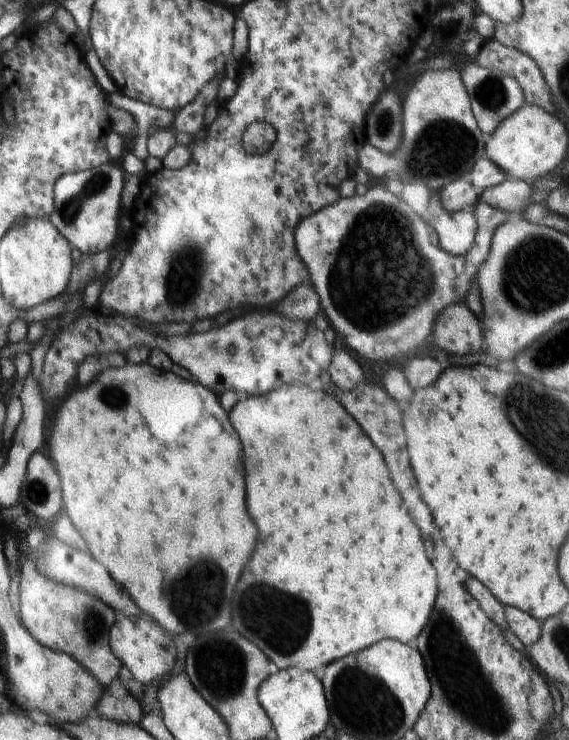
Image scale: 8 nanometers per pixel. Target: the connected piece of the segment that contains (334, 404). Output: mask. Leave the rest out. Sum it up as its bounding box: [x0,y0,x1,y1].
[228,385,438,679]

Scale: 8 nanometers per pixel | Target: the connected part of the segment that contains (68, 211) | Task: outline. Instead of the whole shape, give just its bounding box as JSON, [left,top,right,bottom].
[49,160,125,254]

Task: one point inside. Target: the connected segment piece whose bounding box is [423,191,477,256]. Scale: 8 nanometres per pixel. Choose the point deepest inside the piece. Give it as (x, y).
(457, 231)

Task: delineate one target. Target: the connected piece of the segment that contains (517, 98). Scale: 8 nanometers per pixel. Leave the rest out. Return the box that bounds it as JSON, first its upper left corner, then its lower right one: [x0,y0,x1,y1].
[460,63,525,137]

